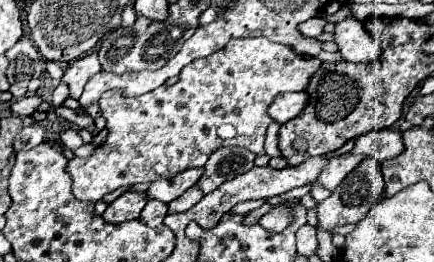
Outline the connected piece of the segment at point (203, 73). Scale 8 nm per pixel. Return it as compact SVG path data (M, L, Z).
M254 37L254 39L234 39L230 41L226 47L222 47L220 51L216 51L214 55L208 55L206 59L194 59L194 63L186 65L180 75L178 75L178 81L172 85L172 87L158 87L150 93L144 93L140 97L124 97L120 91L106 91L102 97L100 97L100 109L102 109L102 115L106 119L106 127L110 131L108 139L96 147L96 151L88 157L88 159L72 159L68 161L68 173L72 175L72 193L76 199L82 199L82 201L100 201L104 195L120 189L120 187L130 187L130 185L136 185L136 183L152 183L156 179L166 179L166 177L174 177L178 175L180 171L184 169L190 169L190 167L204 167L204 163L208 161L210 153L220 149L220 147L234 147L234 145L240 145L240 147L246 147L250 149L252 153L256 155L264 155L264 139L266 139L266 129L270 123L274 123L274 119L268 117L268 107L272 103L272 99L278 95L278 93L284 93L284 91L302 91L300 87L308 87L310 85L310 75L314 75L314 71L318 71L318 67L322 65L322 61L318 57L304 57L304 55L296 55L290 47L286 45L278 45L274 41L268 41L268 39L262 39L262 37Z

